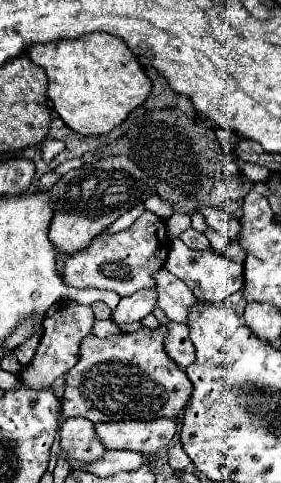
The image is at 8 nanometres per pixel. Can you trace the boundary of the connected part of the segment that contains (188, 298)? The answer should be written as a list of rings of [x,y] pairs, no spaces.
[[[166,268],[158,270],[154,278],[158,286],[158,306],[166,312],[172,322],[188,324],[188,312],[200,304],[192,290],[188,290],[182,280],[168,274]]]

